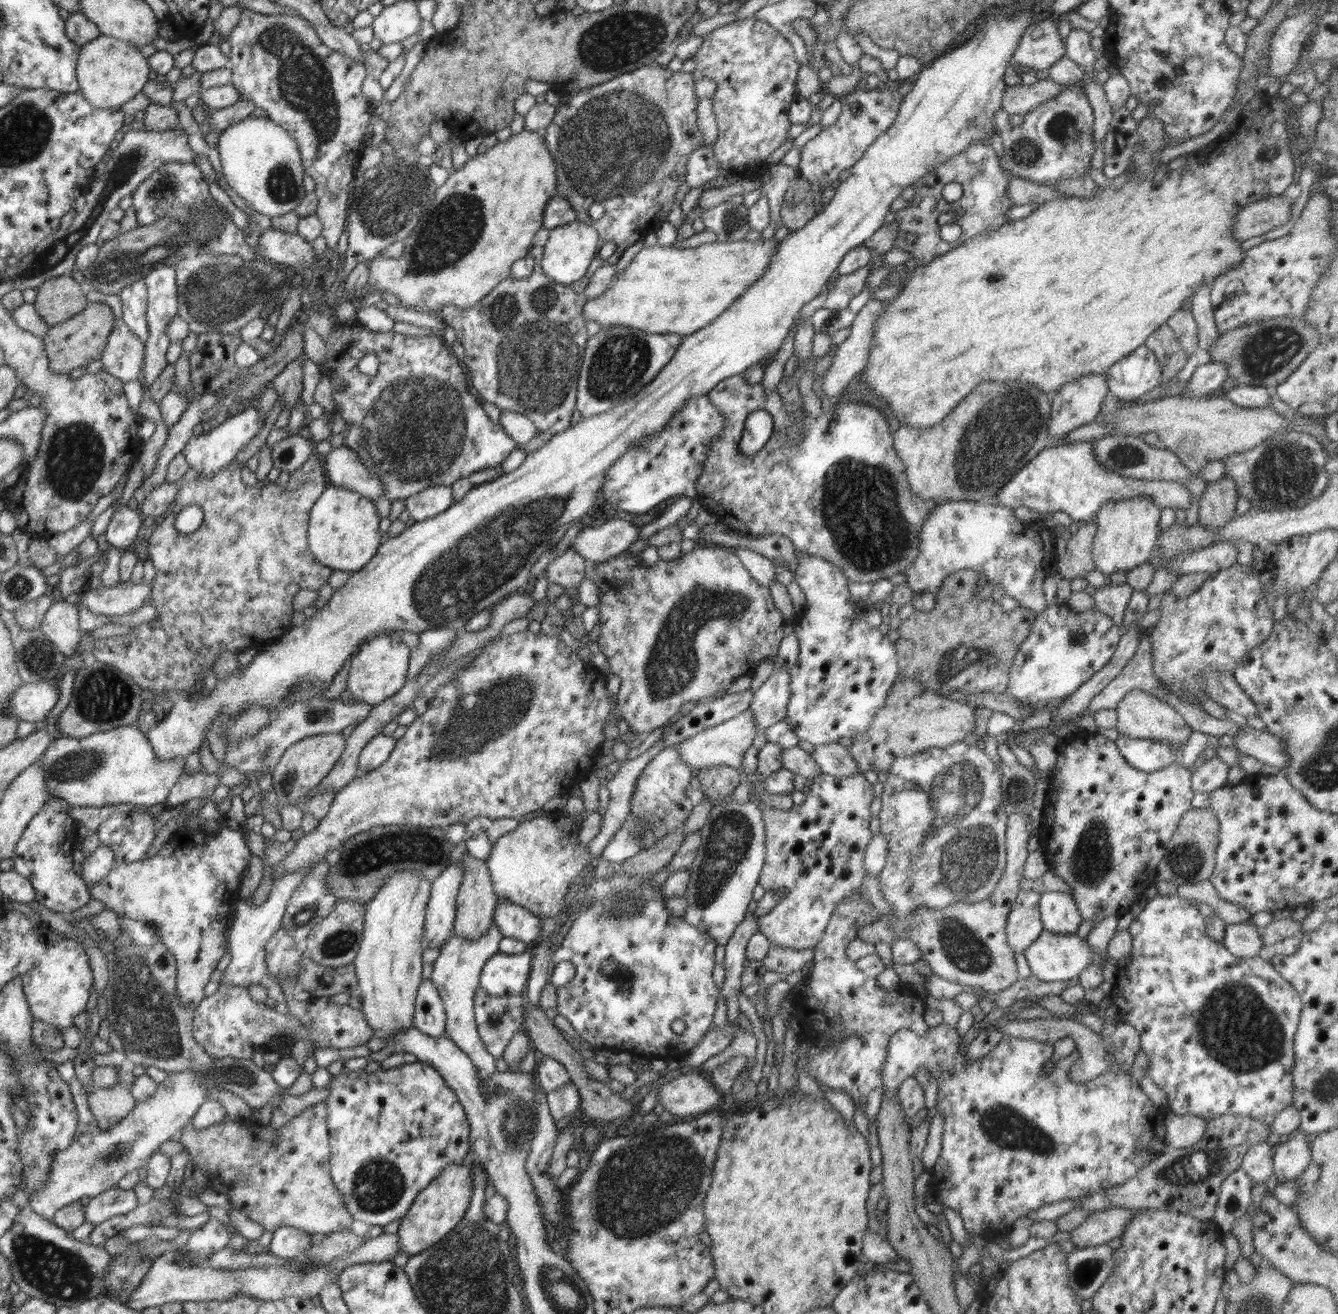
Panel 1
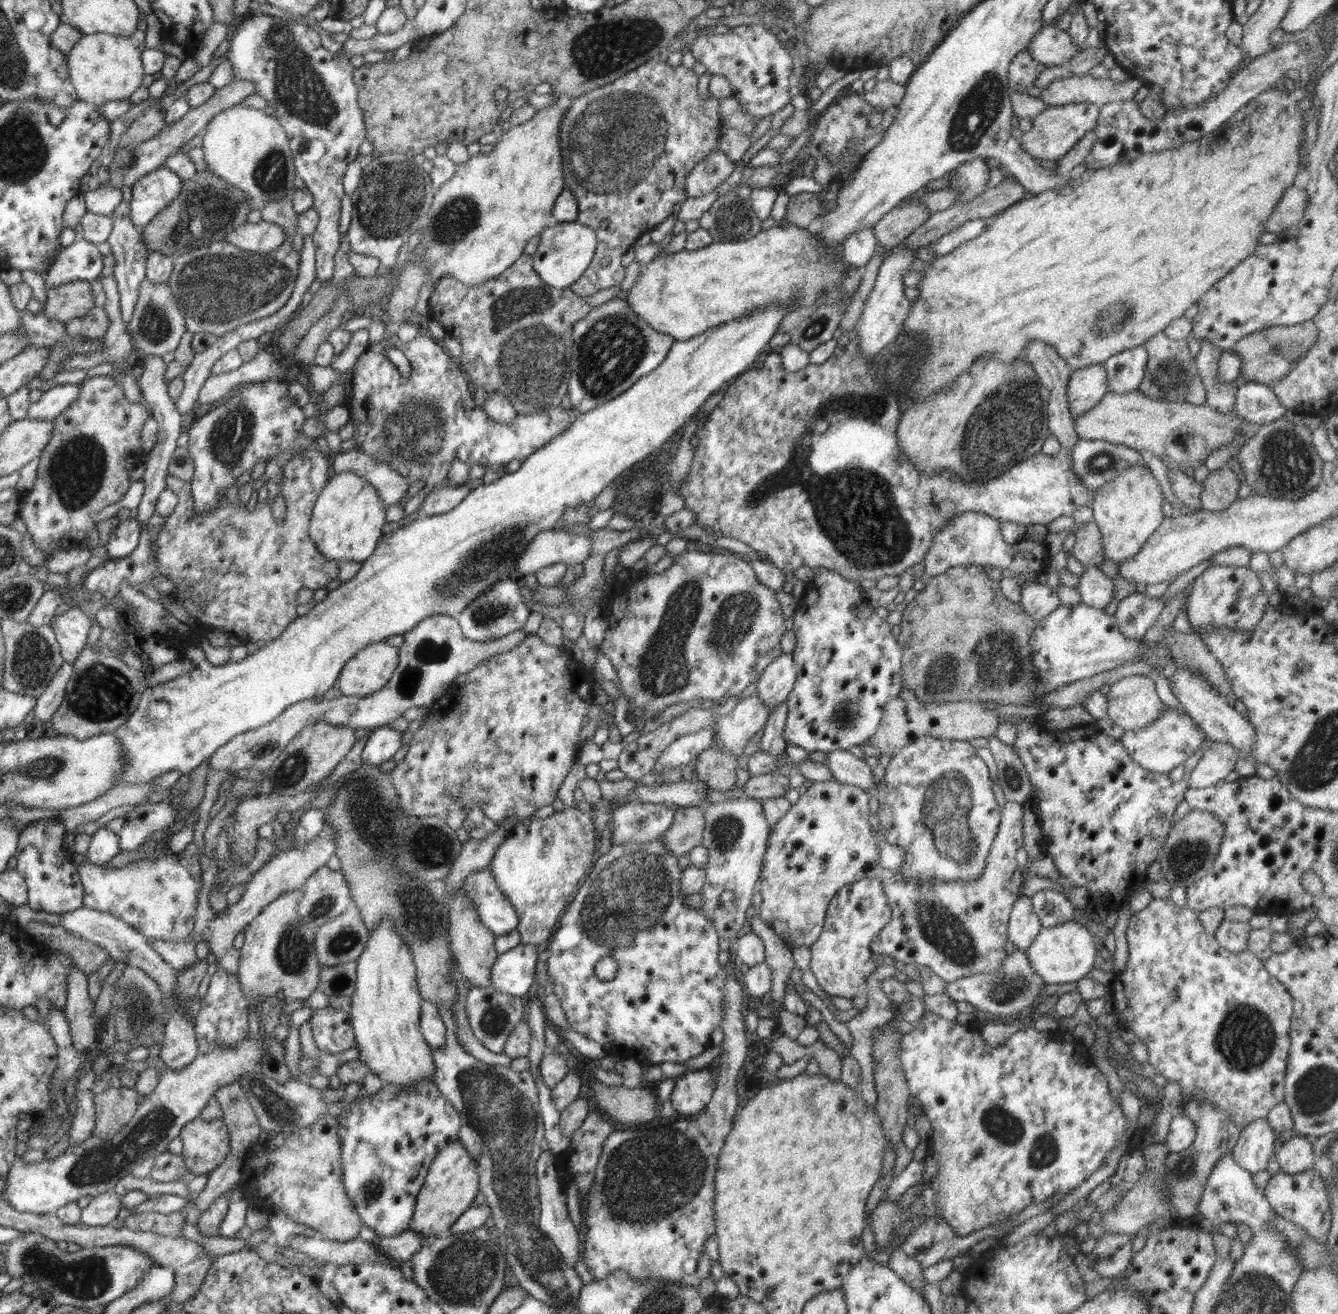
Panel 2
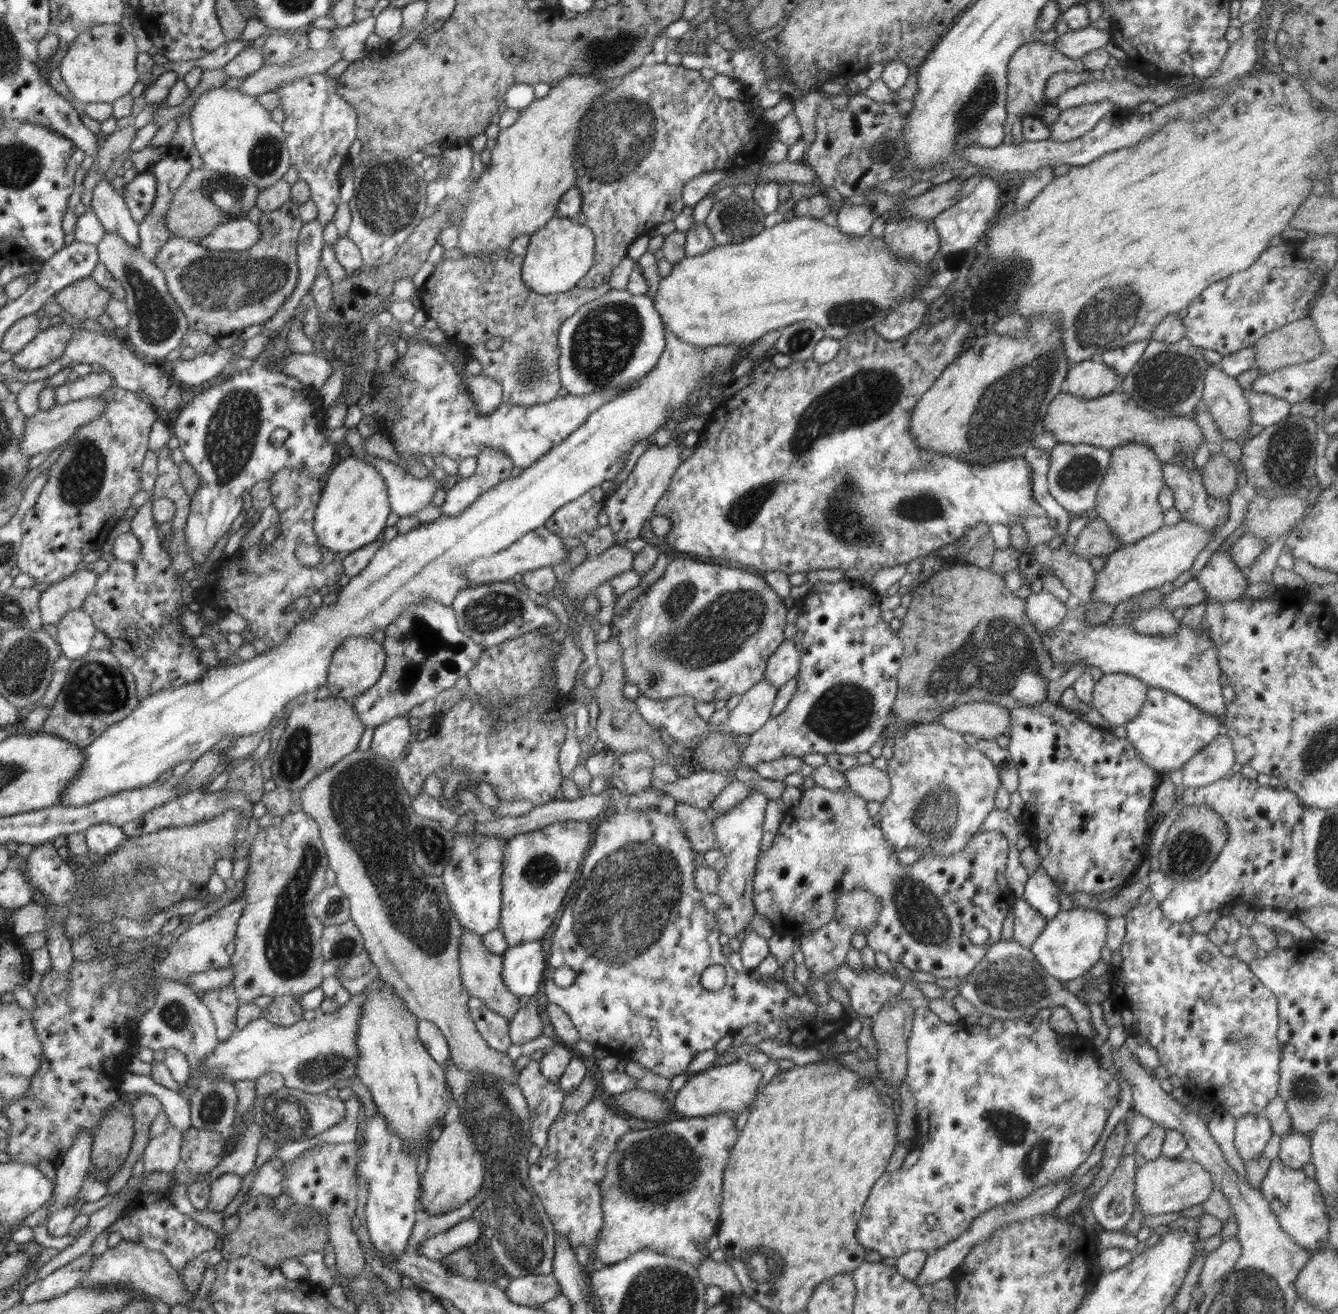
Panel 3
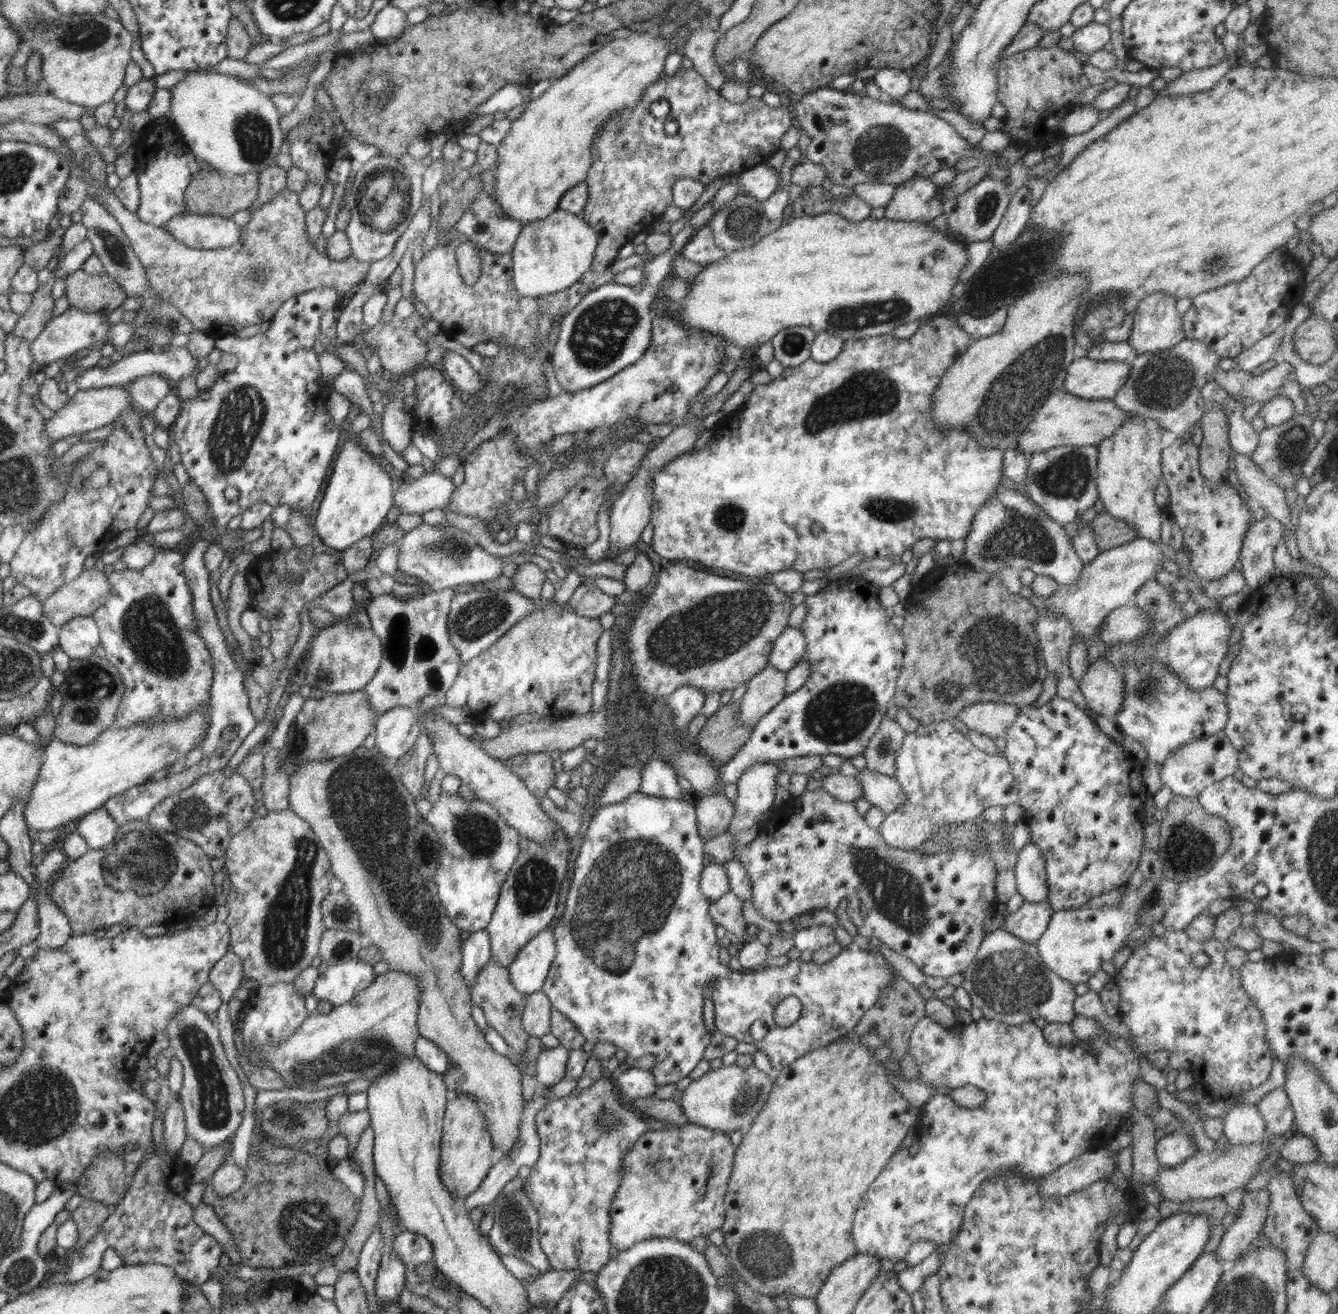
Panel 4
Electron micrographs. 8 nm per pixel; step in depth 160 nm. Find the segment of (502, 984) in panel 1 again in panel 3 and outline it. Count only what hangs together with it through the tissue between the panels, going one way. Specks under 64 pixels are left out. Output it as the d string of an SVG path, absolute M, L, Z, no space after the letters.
M541 941L523 942L503 952L503 982L516 997L535 996L542 988L544 951Z

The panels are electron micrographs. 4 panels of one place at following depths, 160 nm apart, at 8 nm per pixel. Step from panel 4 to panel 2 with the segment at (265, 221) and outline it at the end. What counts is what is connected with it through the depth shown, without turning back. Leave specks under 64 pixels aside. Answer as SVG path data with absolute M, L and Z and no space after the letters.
M286 234L283 245L280 245L277 249L271 250L267 253L255 253L252 251L242 250L241 248L230 244L228 241L222 240L210 243L205 247L197 245L192 251L188 251L184 254L175 254L173 257L173 269L167 284L176 299L176 304L178 305L180 312L184 315L185 327L187 330L192 333L192 335L200 332L207 332L216 335L216 337L222 337L224 334L234 330L237 326L242 326L243 324L255 321L256 319L266 318L277 310L280 310L282 306L286 304L286 301L290 298L292 291L294 290L295 280L299 271L299 256L293 249L292 243L291 236Z

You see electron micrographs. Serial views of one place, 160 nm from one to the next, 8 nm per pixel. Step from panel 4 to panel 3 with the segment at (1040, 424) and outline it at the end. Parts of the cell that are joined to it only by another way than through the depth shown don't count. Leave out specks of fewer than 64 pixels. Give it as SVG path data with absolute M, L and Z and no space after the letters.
M1066 391L1058 393L1048 405L1046 418L1044 418L1043 427L1046 431L1054 434L1057 444L1086 444L1111 450L1114 447L1128 443L1144 443L1155 452L1156 458L1164 463L1179 464L1180 461L1185 461L1190 464L1196 449L1205 438L1200 432L1197 421L1194 415L1180 416L1179 414L1167 414L1167 416L1156 416L1148 410L1140 408L1134 400L1132 400L1124 392L1112 392L1103 397L1095 399L1081 399L1076 395Z

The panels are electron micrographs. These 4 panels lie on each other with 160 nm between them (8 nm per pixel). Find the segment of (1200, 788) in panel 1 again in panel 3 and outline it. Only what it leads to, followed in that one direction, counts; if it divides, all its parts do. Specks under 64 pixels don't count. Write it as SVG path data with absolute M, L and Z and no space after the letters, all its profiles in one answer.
M1223 731L1181 766L1181 783L1187 788L1208 786L1231 774L1235 762L1232 739Z

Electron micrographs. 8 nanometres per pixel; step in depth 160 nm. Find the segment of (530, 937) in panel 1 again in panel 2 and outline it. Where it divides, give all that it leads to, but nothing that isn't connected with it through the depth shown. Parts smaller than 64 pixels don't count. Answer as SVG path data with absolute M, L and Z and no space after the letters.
M488 868L466 877L460 889L467 892L482 922L496 937L517 930L519 916Z

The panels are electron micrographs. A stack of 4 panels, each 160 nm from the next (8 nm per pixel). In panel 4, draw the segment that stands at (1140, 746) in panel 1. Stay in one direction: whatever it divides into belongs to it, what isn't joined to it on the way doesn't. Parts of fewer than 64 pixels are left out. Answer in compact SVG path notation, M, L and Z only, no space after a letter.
M1152 661L1140 668L1124 666L1120 671L1124 676L1125 697L1114 720L1125 735L1132 736L1144 746L1148 759L1162 764L1168 755L1174 753L1182 745L1186 745L1188 741L1208 738L1224 730L1229 715L1226 697L1213 686L1201 691L1191 689L1183 685L1166 666L1152 664Z

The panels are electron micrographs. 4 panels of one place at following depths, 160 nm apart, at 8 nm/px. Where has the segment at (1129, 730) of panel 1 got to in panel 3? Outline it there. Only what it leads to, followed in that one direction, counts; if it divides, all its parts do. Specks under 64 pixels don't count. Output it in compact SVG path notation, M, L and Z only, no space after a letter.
M1104 673L1095 683L1091 706L1111 725L1125 726L1140 712L1150 687L1123 673Z

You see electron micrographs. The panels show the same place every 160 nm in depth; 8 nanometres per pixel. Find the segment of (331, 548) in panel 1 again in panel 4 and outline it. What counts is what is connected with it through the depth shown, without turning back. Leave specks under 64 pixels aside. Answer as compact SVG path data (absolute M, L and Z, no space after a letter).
M348 436L333 460L332 473L314 520L323 544L343 552L366 536L375 536L386 523L386 514L395 504L393 482L382 466L358 442Z

